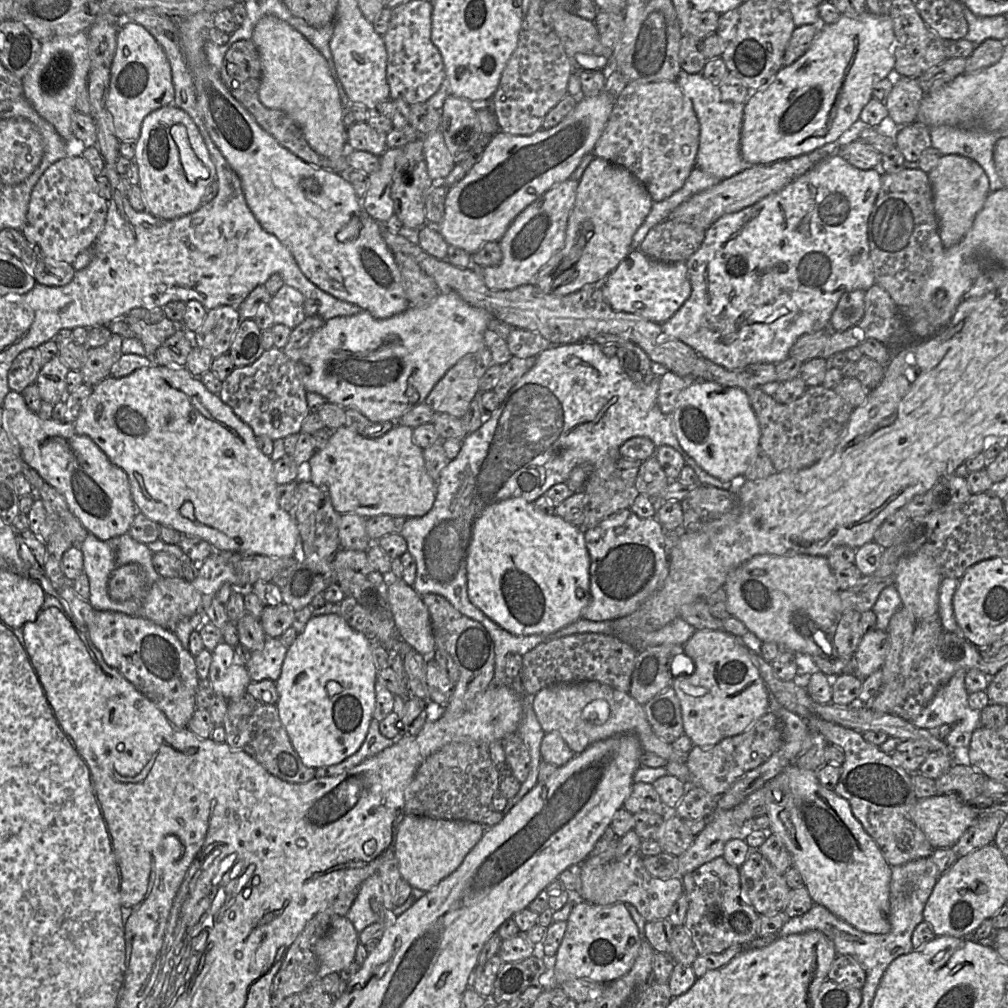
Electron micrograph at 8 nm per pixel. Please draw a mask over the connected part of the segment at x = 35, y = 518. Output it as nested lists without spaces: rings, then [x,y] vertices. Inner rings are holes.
[[[41,499],[34,500],[28,519],[29,530],[45,543],[55,530],[65,530],[73,546],[80,546],[89,534],[70,510],[55,513],[49,504]]]

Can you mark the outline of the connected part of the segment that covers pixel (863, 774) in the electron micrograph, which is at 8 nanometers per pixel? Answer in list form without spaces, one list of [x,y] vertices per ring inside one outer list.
[[[817,714],[805,720],[813,735],[820,735],[828,743],[843,750],[844,762],[834,791],[849,801],[854,816],[876,841],[887,863],[893,867],[930,857],[935,849],[911,819],[911,810],[919,800],[912,775],[897,765],[890,754],[867,742],[863,732],[826,721]]]

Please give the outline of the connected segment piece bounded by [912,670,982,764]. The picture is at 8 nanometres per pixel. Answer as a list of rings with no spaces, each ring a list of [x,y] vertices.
[[[965,670],[957,671],[947,684],[942,686],[935,694],[932,701],[923,709],[921,714],[913,720],[918,728],[935,730],[942,725],[949,725],[951,731],[945,739],[945,743],[953,750],[952,755],[957,763],[967,763],[967,749],[973,732],[982,726],[980,712],[969,706],[969,693],[965,687]]]

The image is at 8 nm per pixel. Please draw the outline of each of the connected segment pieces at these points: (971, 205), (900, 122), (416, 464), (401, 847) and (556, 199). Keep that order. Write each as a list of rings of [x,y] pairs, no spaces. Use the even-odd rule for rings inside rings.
[[[943,155],[937,166],[928,173],[933,192],[934,209],[939,235],[945,249],[959,243],[971,229],[974,219],[983,208],[990,193],[989,180],[982,167],[974,160],[956,155]]]
[[[898,77],[885,100],[889,118],[895,126],[905,126],[916,121],[925,93],[916,78]]]
[[[395,424],[394,427],[378,438],[367,438],[345,425],[331,431],[326,446],[316,450],[308,461],[311,482],[325,489],[331,498],[336,512],[356,514],[364,518],[378,515],[402,516],[405,518],[422,517],[432,508],[437,493],[437,482],[427,472],[423,449],[413,440],[413,428]]]
[[[405,815],[393,846],[401,877],[412,887],[430,891],[460,866],[483,835],[479,822]]]
[[[569,178],[553,186],[513,220],[499,240],[502,252],[500,264],[482,268],[481,276],[489,289],[511,290],[533,284],[539,270],[565,242],[568,218],[575,203],[578,184],[579,181]]]

